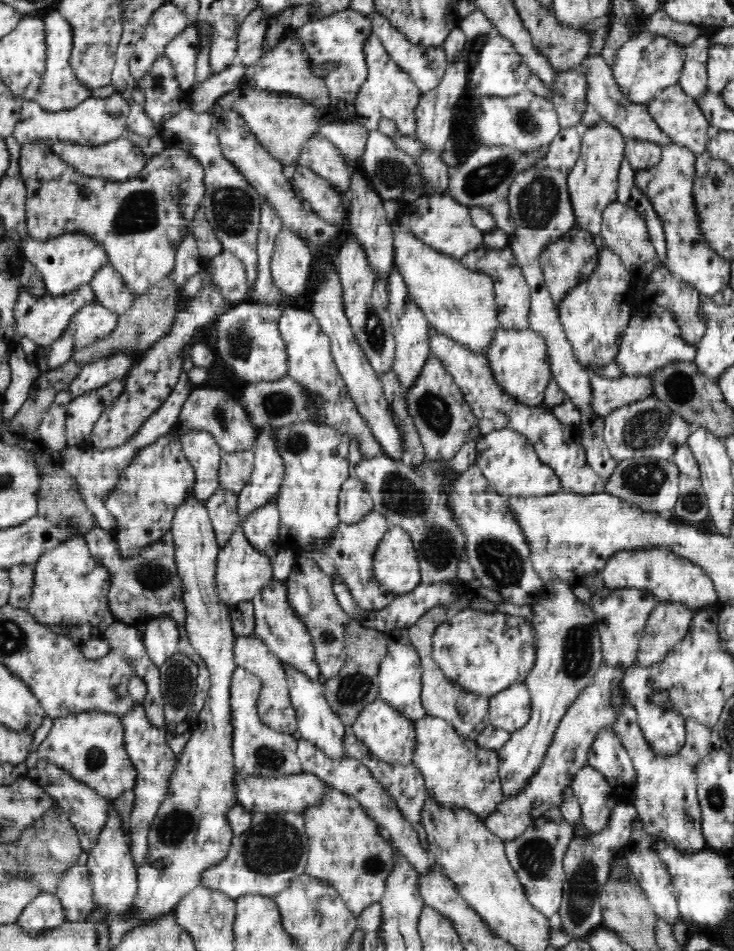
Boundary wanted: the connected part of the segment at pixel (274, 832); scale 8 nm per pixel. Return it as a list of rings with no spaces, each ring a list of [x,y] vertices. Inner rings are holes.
[[[296,812],[252,813],[251,826],[232,840],[228,854],[218,864],[201,872],[199,886],[223,892],[236,900],[246,895],[275,897],[291,880],[305,874],[308,860],[308,838],[304,816]]]

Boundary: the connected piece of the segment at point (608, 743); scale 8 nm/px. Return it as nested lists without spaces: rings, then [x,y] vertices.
[[[605,726],[596,733],[589,748],[587,764],[604,776],[619,798],[633,802],[637,771],[612,726]]]

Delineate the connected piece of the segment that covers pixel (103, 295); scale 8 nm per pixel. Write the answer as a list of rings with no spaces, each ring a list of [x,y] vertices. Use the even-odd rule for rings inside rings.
[[[110,264],[101,265],[89,282],[95,302],[108,308],[118,318],[130,310],[137,296],[125,288],[120,273]]]

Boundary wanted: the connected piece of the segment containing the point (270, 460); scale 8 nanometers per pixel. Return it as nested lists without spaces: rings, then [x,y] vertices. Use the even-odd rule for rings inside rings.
[[[272,428],[260,430],[254,451],[253,471],[237,498],[237,527],[241,529],[252,512],[275,500],[285,473]]]

